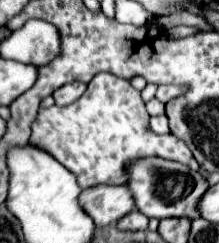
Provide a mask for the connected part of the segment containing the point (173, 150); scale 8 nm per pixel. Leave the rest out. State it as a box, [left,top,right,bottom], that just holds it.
[32,72,198,188]

